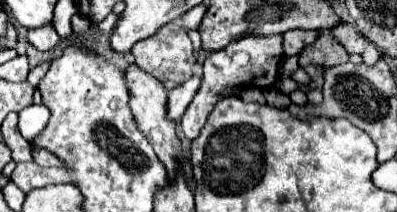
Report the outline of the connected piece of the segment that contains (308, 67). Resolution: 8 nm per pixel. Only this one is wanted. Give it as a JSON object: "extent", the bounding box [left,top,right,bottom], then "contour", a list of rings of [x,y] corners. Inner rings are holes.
{"extent":[299,31,349,87],"contour":[[[321,31],[319,39],[311,45],[307,45],[301,53],[299,53],[299,67],[305,69],[305,73],[311,79],[311,87],[321,87],[323,85],[323,71],[327,67],[333,65],[341,65],[349,59],[347,51],[343,49],[343,45],[333,39],[329,33]],[[321,65],[321,71],[319,71]]]}

